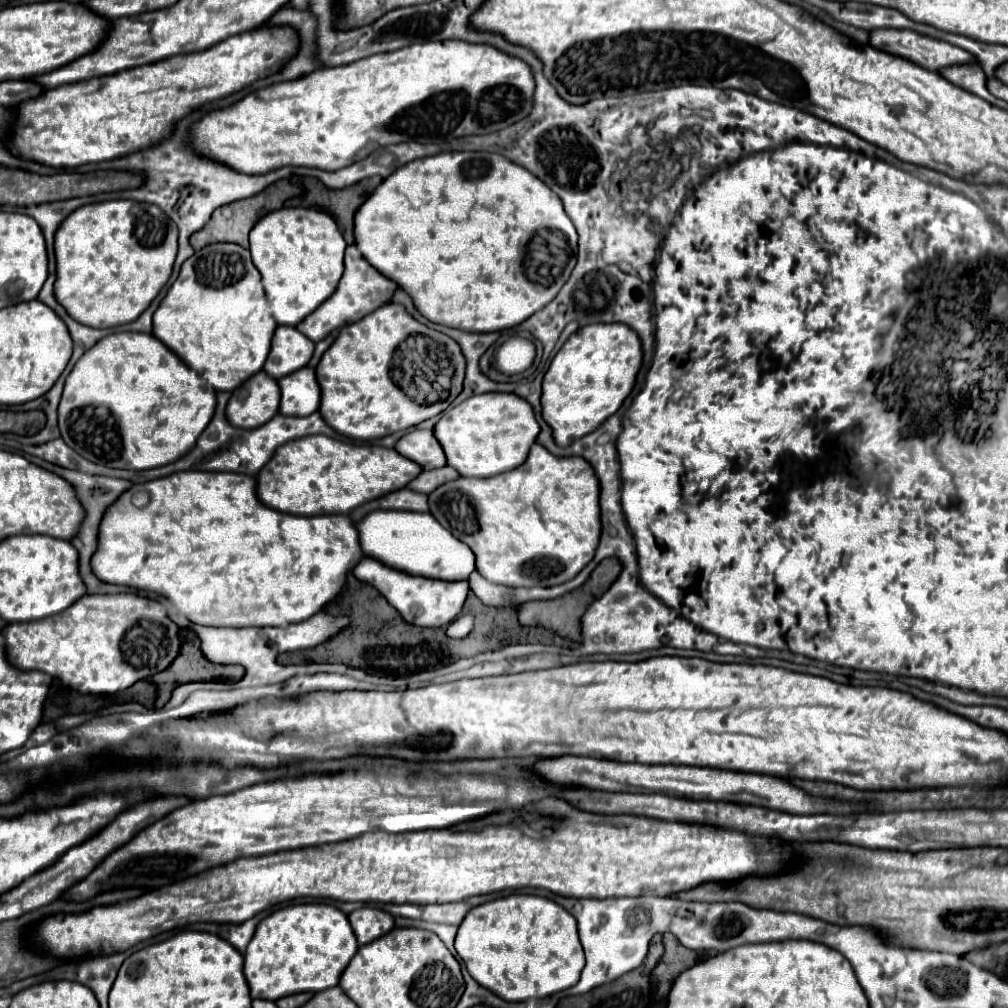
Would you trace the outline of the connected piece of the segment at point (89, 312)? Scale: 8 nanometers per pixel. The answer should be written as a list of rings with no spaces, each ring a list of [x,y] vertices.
[[[136,200],[96,202],[74,210],[60,224],[54,252],[58,302],[78,322],[114,328],[134,322],[168,282],[178,252],[178,226],[154,204]]]

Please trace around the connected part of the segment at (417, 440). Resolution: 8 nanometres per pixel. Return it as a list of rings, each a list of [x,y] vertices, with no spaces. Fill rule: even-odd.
[[[412,430],[412,432],[404,434],[398,440],[396,450],[402,452],[406,458],[418,462],[424,470],[434,470],[434,468],[446,466],[444,450],[432,430]]]

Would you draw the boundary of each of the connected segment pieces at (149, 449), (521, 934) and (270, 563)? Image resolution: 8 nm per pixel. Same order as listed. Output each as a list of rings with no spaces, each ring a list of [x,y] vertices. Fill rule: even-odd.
[[[118,332],[102,338],[86,358],[78,360],[64,384],[58,406],[62,440],[90,462],[110,468],[148,470],[170,464],[194,448],[194,442],[208,426],[216,408],[216,390],[206,386],[172,350],[158,338],[144,332]]]
[[[512,894],[472,908],[458,928],[456,950],[480,986],[510,1002],[566,990],[578,982],[584,968],[574,916],[556,902],[532,894]]]
[[[176,472],[172,476],[152,480],[146,484],[136,484],[128,492],[124,492],[116,504],[112,504],[100,524],[100,546],[92,556],[92,570],[102,582],[132,586],[146,592],[156,592],[166,596],[188,620],[202,624],[202,626],[230,626],[230,628],[244,628],[244,626],[280,626],[288,622],[302,622],[314,614],[318,614],[326,604],[336,600],[346,586],[348,572],[352,572],[364,552],[358,542],[358,530],[346,514],[334,516],[290,516],[278,510],[264,506],[256,496],[256,478],[246,474],[230,474],[230,472]]]

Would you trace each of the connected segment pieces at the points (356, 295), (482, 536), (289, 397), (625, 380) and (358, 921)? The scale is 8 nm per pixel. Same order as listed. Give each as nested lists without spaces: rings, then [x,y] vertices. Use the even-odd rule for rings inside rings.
[[[356,244],[346,248],[346,256],[344,256],[344,274],[340,278],[340,284],[336,288],[336,292],[318,308],[314,310],[314,314],[310,314],[310,318],[302,320],[296,328],[302,330],[302,334],[306,334],[312,342],[320,342],[324,340],[330,332],[354,324],[358,320],[362,320],[366,314],[378,310],[380,306],[388,304],[394,296],[394,292],[398,290],[398,284],[392,282],[390,278],[382,276],[374,266],[370,266],[370,262],[360,254],[360,250],[356,248]]]
[[[534,444],[528,460],[498,476],[458,478],[430,494],[430,514],[476,554],[476,570],[504,586],[556,586],[572,580],[596,554],[600,542],[600,482],[594,468],[580,456],[556,458]]]
[[[302,368],[286,378],[278,380],[282,398],[280,414],[286,416],[310,416],[320,406],[320,386],[316,382],[314,368]]]
[[[588,324],[574,332],[554,356],[542,382],[542,416],[552,426],[554,440],[568,446],[610,418],[632,392],[640,366],[642,344],[628,324]]]
[[[370,906],[354,910],[352,914],[348,914],[348,920],[360,946],[388,934],[388,930],[394,928],[394,918],[388,912]]]

